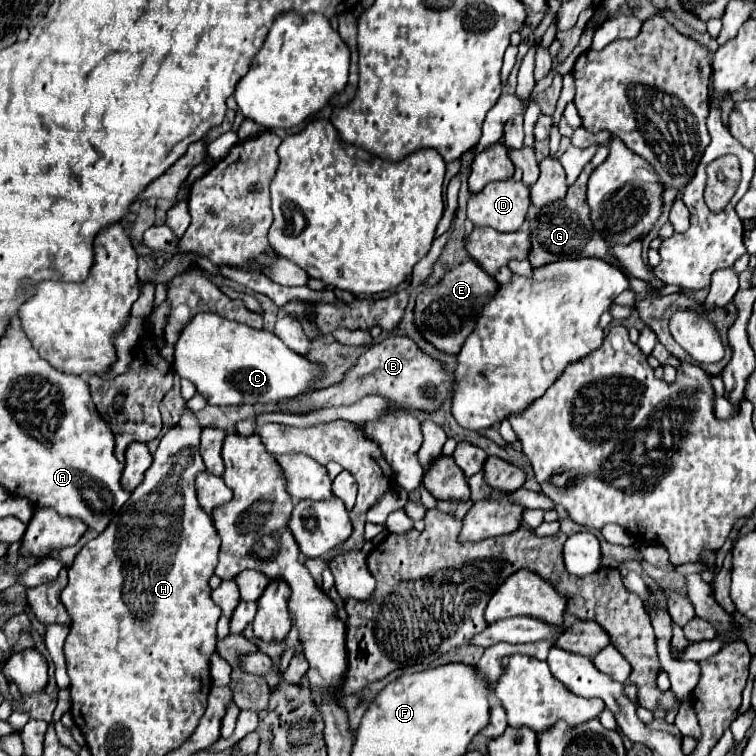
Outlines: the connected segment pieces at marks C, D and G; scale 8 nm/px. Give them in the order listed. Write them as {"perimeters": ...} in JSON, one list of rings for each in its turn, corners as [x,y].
{"perimeters":[[[[196,314],[174,348],[174,370],[180,378],[194,382],[196,390],[218,406],[280,402],[306,392],[316,378],[324,376],[322,364],[292,352],[274,332],[254,330],[216,314]]],[[[512,178],[490,182],[482,192],[468,200],[468,220],[478,228],[490,226],[498,232],[516,232],[524,222],[528,206],[528,186],[522,182]]],[[[598,144],[598,150],[596,150],[594,158],[584,166],[578,180],[568,188],[566,198],[544,206],[538,212],[536,220],[530,222],[530,234],[532,234],[530,262],[532,262],[532,266],[542,266],[542,264],[550,264],[550,262],[556,262],[556,260],[568,260],[568,258],[584,258],[584,256],[594,256],[594,258],[602,258],[606,262],[616,262],[612,258],[612,254],[608,252],[608,244],[594,230],[594,226],[590,222],[588,204],[586,204],[588,176],[592,174],[592,170],[598,164],[602,164],[606,160],[606,156],[608,156],[608,148],[604,144]]]]}

